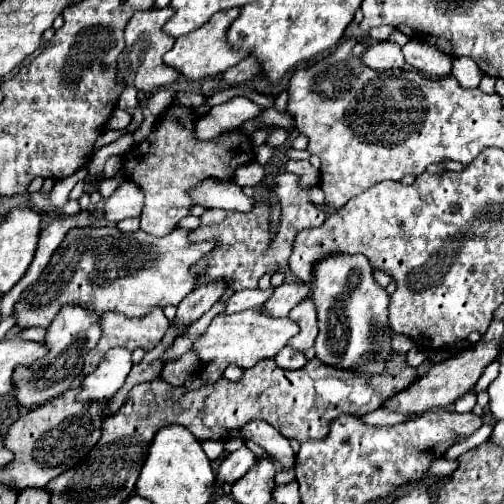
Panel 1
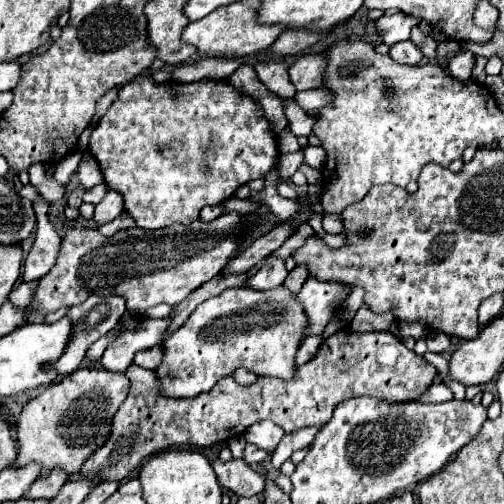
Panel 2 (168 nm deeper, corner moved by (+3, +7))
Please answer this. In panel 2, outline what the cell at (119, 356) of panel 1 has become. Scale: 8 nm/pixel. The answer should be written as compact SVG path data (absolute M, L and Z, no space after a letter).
M173 312L161 320L147 320L147 328L121 330L119 336L103 352L101 366L109 372L125 372L127 366L133 362L133 356L137 350L149 350L161 344L171 324L171 318L173 318Z

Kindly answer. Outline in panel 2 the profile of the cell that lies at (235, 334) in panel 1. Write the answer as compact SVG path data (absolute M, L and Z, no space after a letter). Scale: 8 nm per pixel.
M249 286L229 288L205 300L189 320L163 342L163 360L155 370L159 392L169 398L191 398L211 390L221 378L233 376L237 368L247 368L257 376L291 380L295 376L297 348L309 318L285 286L257 292Z

